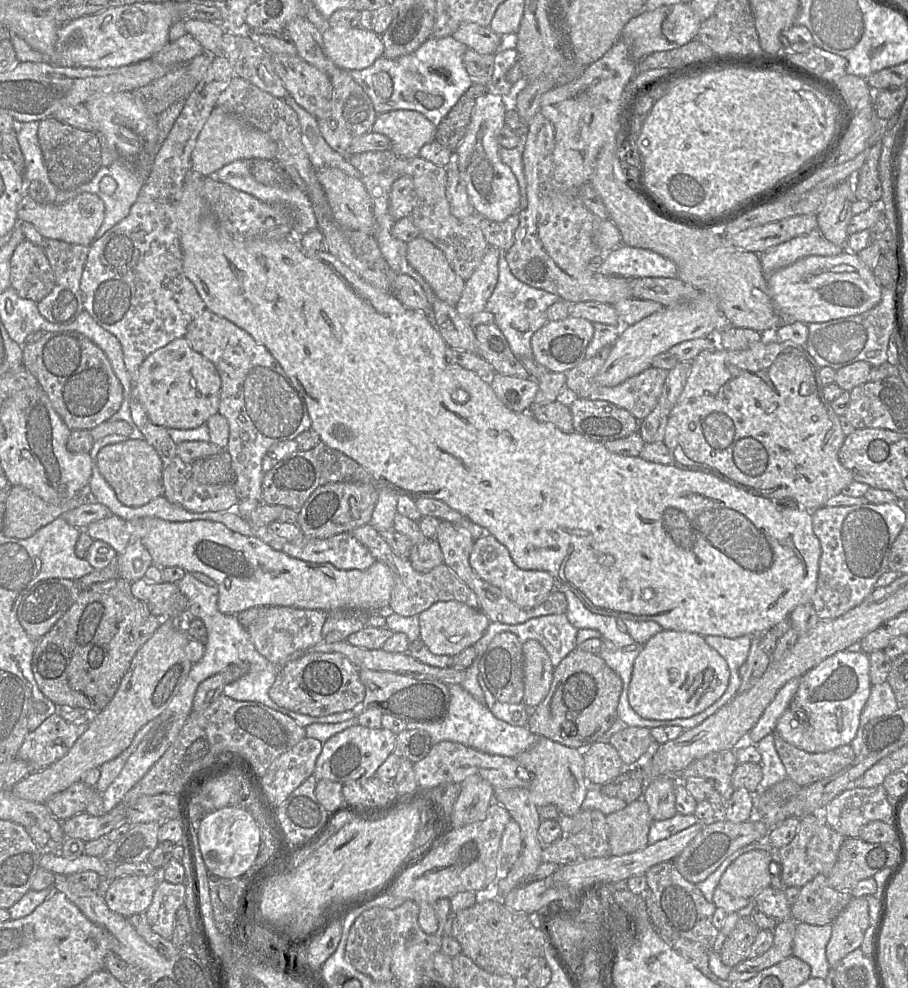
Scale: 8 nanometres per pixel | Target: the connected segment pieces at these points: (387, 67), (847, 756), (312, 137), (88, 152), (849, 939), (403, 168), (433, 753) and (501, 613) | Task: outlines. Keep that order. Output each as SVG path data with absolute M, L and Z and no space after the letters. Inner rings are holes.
M431 36L411 54L395 59L382 55L369 67L349 70L349 73L371 99L376 114L394 110L414 110L438 126L473 83L463 62L463 55L467 49L465 44L452 36L443 38ZM439 68L446 69L447 76L439 75L437 73ZM380 72L387 73L392 80L392 94L389 98L382 98L377 93L374 76Z
M776 731L772 734L788 777L801 787L837 773L855 759L850 744L827 752L809 753L789 744Z
M291 95L284 100L298 115L302 144L314 169L338 168L352 177L361 178L360 172L349 163L349 156L344 156L330 147L319 130L316 118L298 104Z
M49 117L39 122L38 141L50 183L58 191L80 188L90 182L102 167L101 140L96 132L75 128Z
M853 898L832 923L832 934L826 947L831 968L835 968L845 956L861 947L869 926L866 898Z
M393 154L384 173L394 174L398 178L402 176L412 178L417 202L409 216L414 225L419 229L420 236L439 248L455 273L465 281L468 280L480 264L490 245L481 230L480 222L482 217L479 214L474 213L462 219L452 215L446 196L445 167L436 165L418 156L400 158Z
M451 741L434 744L422 760L413 763L413 769L423 792L429 792L442 784L462 783L470 775L479 775L494 788L504 789L528 789L532 780L531 773L515 757L491 755Z
M440 521L436 533L436 541L441 549L444 563L426 573L417 572L412 567L409 558L397 556L380 533L370 524L354 529L351 534L370 551L376 561L389 567L394 578L389 607L403 617L419 615L436 602L451 600L479 609L489 618L490 622L503 624L520 624L543 615L566 614L568 602L565 594L558 589L552 589L551 594L538 606L525 610L510 601L498 587L481 579L469 563L475 540L468 532L450 522Z

